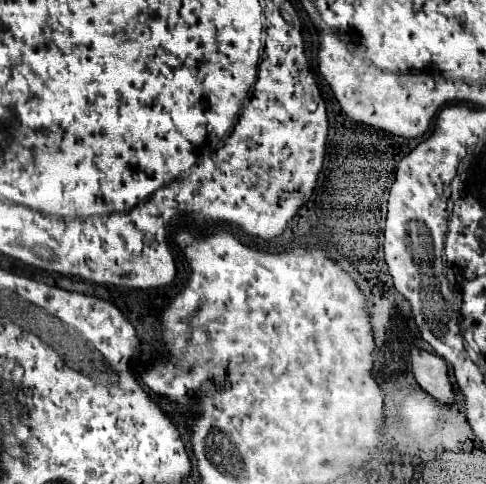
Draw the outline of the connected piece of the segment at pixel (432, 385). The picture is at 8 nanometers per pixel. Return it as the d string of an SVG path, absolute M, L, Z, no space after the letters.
M412 350L412 368L416 382L426 394L434 396L434 400L440 404L456 404L456 392L448 374L448 366L440 356L426 350Z

